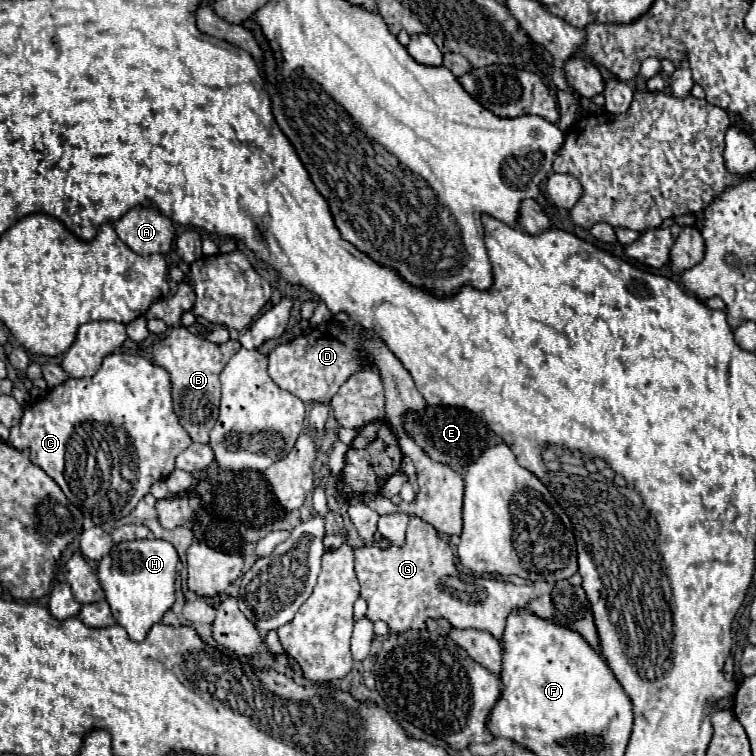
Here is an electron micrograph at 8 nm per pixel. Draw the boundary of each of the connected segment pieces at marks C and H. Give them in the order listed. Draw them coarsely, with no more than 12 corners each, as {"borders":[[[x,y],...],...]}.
{"borders":[[[128,353],[10,429],[96,525],[192,443],[168,371]],[[162,539],[114,545],[98,577],[136,643],[174,605],[178,553]]]}

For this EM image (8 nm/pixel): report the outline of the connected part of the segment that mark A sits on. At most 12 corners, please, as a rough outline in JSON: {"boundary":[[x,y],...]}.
{"boundary":[[134,207],[114,223],[140,255],[168,253],[174,225],[156,209]]}

